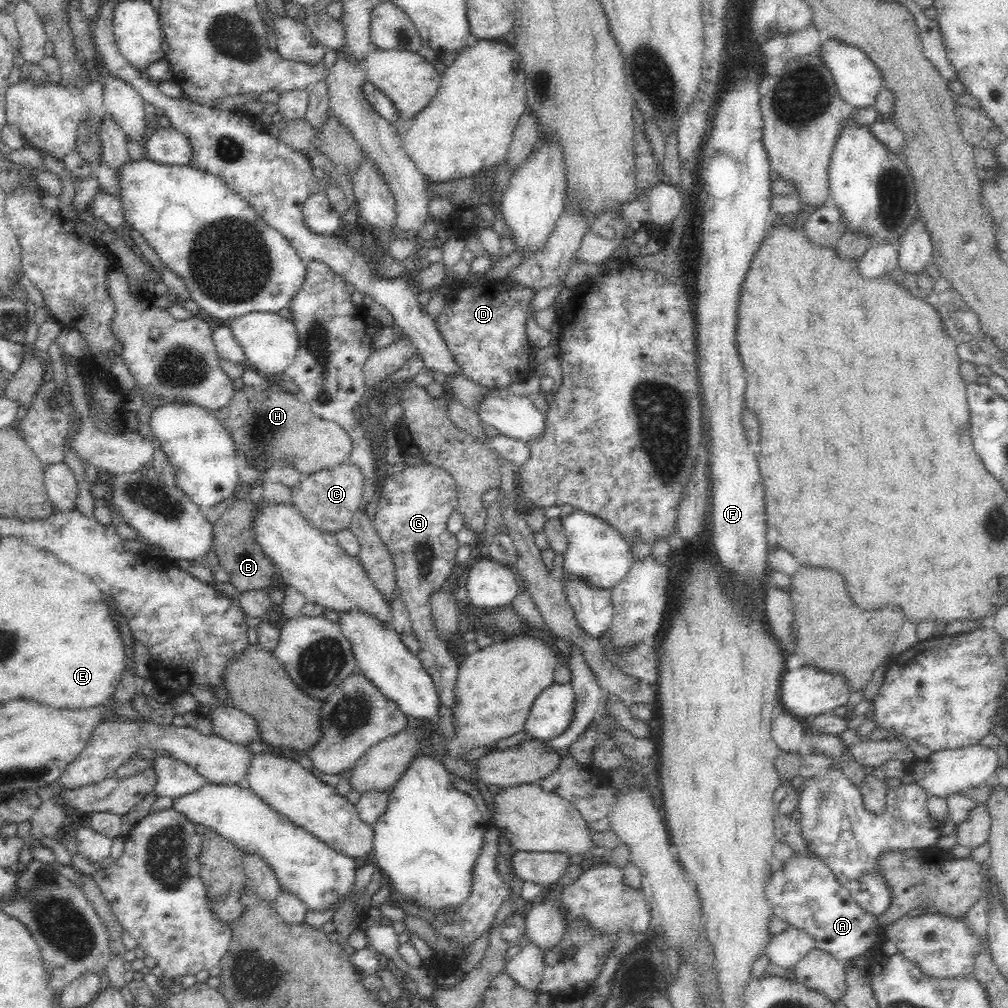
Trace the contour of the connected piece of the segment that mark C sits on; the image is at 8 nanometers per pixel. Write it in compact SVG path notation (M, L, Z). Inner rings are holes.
M347 462L302 477L300 483L291 488L292 504L314 528L334 534L338 530L348 529L351 525L352 517L358 511L364 494L363 488L360 467Z

